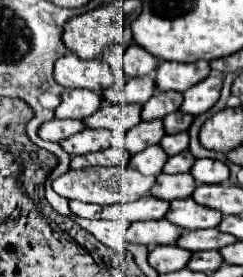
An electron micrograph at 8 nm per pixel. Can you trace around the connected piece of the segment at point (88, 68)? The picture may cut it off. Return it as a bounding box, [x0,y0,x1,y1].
[55,54,113,94]

